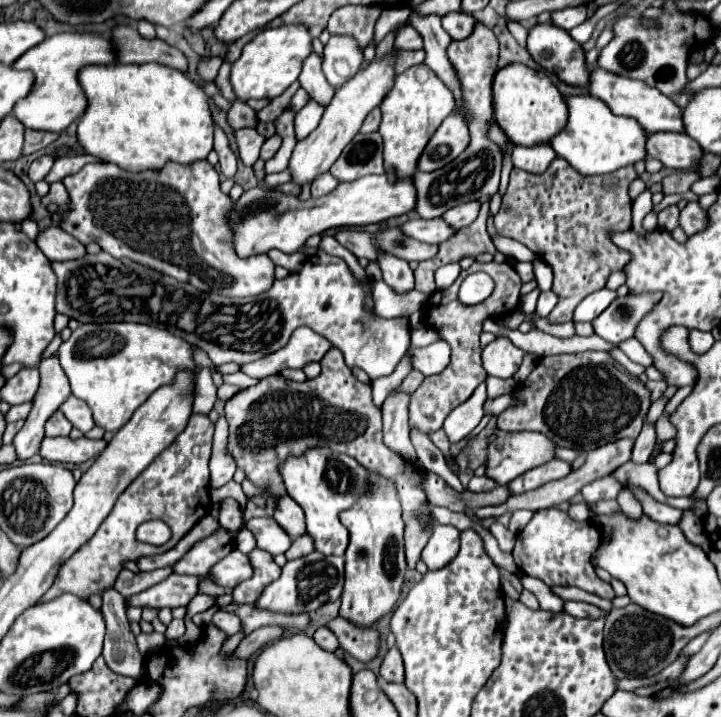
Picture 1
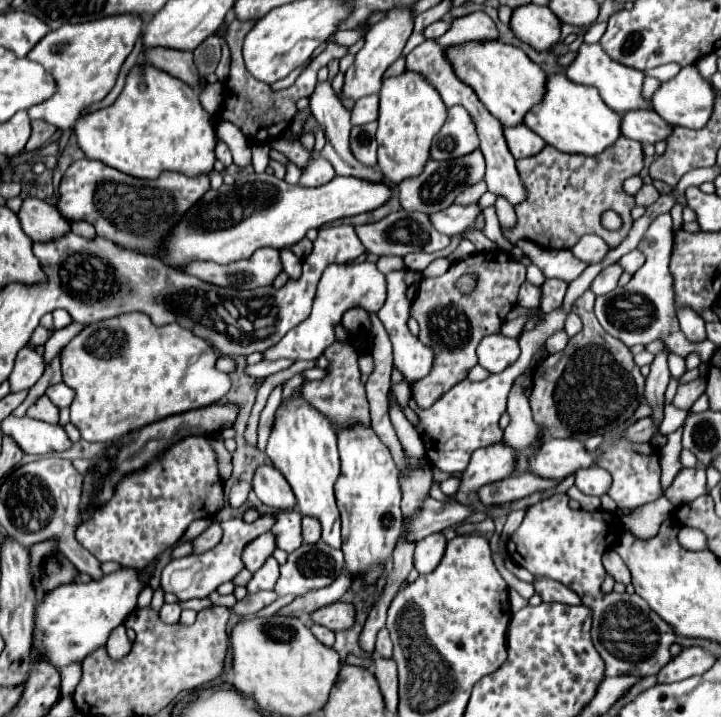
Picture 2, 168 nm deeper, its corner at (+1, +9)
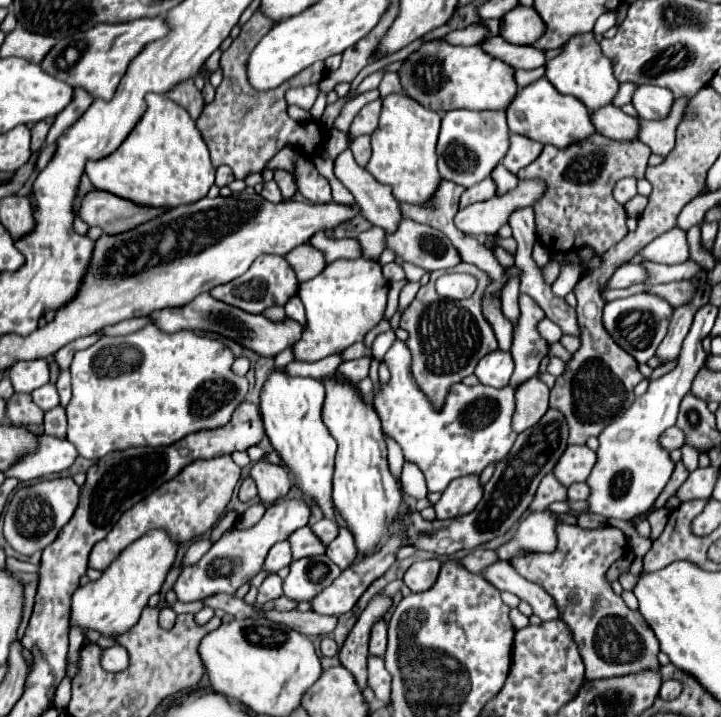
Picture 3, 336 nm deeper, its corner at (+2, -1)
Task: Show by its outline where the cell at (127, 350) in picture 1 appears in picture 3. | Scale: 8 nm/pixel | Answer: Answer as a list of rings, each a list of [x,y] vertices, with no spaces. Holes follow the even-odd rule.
[[[150,324],[134,334],[128,336],[116,336],[116,338],[102,338],[98,340],[94,346],[80,350],[74,354],[74,360],[70,364],[70,372],[72,372],[72,400],[66,406],[66,414],[68,414],[68,434],[66,440],[72,442],[78,450],[78,454],[82,458],[92,458],[98,460],[102,456],[106,456],[108,452],[114,450],[126,450],[126,448],[134,448],[134,446],[170,446],[176,440],[182,440],[188,434],[194,432],[202,432],[202,430],[214,430],[214,428],[222,428],[224,424],[230,422],[234,410],[244,402],[246,394],[248,394],[248,378],[246,376],[236,376],[232,372],[232,364],[234,364],[236,356],[232,354],[232,350],[228,346],[224,346],[219,339],[211,334],[202,335],[190,330],[182,330],[182,332],[162,332],[156,324]]]

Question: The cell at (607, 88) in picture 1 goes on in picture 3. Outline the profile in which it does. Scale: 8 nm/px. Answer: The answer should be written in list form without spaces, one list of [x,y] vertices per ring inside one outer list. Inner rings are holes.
[[[594,32],[570,36],[570,40],[562,46],[562,52],[546,62],[546,78],[560,94],[576,96],[588,110],[598,110],[606,104],[612,104],[612,98],[618,92],[618,82],[612,74],[612,64],[602,54]]]

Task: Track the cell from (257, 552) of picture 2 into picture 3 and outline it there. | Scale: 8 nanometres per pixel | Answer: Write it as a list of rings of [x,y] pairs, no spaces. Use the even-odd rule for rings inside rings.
[[[278,542],[272,546],[272,550],[268,552],[268,558],[264,562],[264,570],[268,572],[278,572],[284,566],[290,566],[292,556],[290,556],[290,542]]]

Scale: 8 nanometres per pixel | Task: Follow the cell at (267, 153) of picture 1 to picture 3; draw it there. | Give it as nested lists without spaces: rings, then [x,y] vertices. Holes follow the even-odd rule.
[[[274,170],[274,180],[284,196],[284,200],[290,200],[296,192],[296,184],[294,184],[294,178],[286,172],[286,170]]]

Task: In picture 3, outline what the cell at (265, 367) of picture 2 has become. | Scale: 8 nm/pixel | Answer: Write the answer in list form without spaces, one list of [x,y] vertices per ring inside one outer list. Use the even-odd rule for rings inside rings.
[[[334,354],[334,356],[328,356],[324,360],[318,360],[318,362],[300,362],[300,360],[294,360],[288,364],[288,372],[290,374],[298,374],[298,376],[310,376],[310,378],[324,378],[332,372],[336,372],[336,368],[342,364],[342,354]]]

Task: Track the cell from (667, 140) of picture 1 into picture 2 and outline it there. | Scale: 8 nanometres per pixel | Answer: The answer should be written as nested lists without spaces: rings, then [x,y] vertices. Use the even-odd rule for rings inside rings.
[[[633,110],[621,118],[621,134],[641,144],[657,144],[671,136],[673,126],[653,110]]]

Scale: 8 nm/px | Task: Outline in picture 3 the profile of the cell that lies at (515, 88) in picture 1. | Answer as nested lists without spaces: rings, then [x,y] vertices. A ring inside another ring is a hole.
[[[446,40],[424,42],[404,60],[398,76],[404,94],[438,114],[456,108],[504,110],[518,92],[514,82],[514,68],[508,68],[506,62],[492,58],[480,46],[452,46],[446,44]]]

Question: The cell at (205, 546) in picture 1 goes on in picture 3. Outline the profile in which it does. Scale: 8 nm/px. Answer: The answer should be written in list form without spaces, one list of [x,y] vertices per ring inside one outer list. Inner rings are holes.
[[[230,510],[232,512],[232,516],[230,514],[226,514],[226,516],[222,516],[220,520],[218,520],[218,524],[212,528],[212,532],[210,532],[210,540],[212,542],[216,542],[228,528],[232,528],[232,524],[236,522],[236,518],[238,518],[238,514],[234,512],[234,510]]]

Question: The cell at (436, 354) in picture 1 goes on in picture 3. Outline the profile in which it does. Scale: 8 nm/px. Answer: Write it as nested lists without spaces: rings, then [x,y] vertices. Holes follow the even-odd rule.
[[[396,340],[384,356],[390,380],[386,384],[380,382],[380,388],[374,390],[374,408],[382,420],[382,432],[400,444],[406,462],[422,470],[428,492],[442,492],[450,480],[460,476],[480,476],[486,466],[502,460],[518,436],[512,430],[512,386],[498,390],[478,384],[472,386],[472,392],[462,392],[462,400],[444,402],[442,410],[436,410],[410,374],[410,360],[412,356],[406,344]]]

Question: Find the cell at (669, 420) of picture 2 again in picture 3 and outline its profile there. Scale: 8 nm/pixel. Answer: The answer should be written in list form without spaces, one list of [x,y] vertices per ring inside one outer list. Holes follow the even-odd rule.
[[[684,445],[681,448],[682,462],[689,472],[693,472],[699,467],[699,453],[695,449],[688,445]]]

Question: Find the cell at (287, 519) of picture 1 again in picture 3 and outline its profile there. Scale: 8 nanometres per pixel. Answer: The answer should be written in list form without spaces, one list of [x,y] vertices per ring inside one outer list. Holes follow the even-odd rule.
[[[264,460],[252,464],[250,476],[256,480],[258,496],[264,504],[274,504],[276,500],[284,498],[292,486],[290,476],[286,476],[286,468]]]

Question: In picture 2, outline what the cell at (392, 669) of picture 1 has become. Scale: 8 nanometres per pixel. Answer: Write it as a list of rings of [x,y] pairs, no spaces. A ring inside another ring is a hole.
[[[383,628],[377,636],[377,644],[375,644],[375,652],[381,656],[381,658],[391,658],[393,654],[393,646],[391,646],[391,638],[389,638],[389,632]]]

